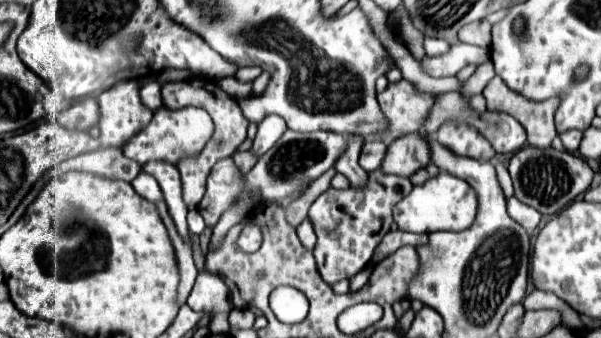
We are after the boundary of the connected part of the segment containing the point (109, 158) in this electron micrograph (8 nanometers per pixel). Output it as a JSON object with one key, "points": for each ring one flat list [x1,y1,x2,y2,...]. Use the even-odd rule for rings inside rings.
{"points":[[100,148,94,152,86,152,86,154,68,158,62,164,58,164,56,170,60,170,60,172,82,170,82,172,98,174,98,176,108,176,114,180,132,182,140,172,140,164,126,158,122,154,122,150,118,150,118,148]]}

